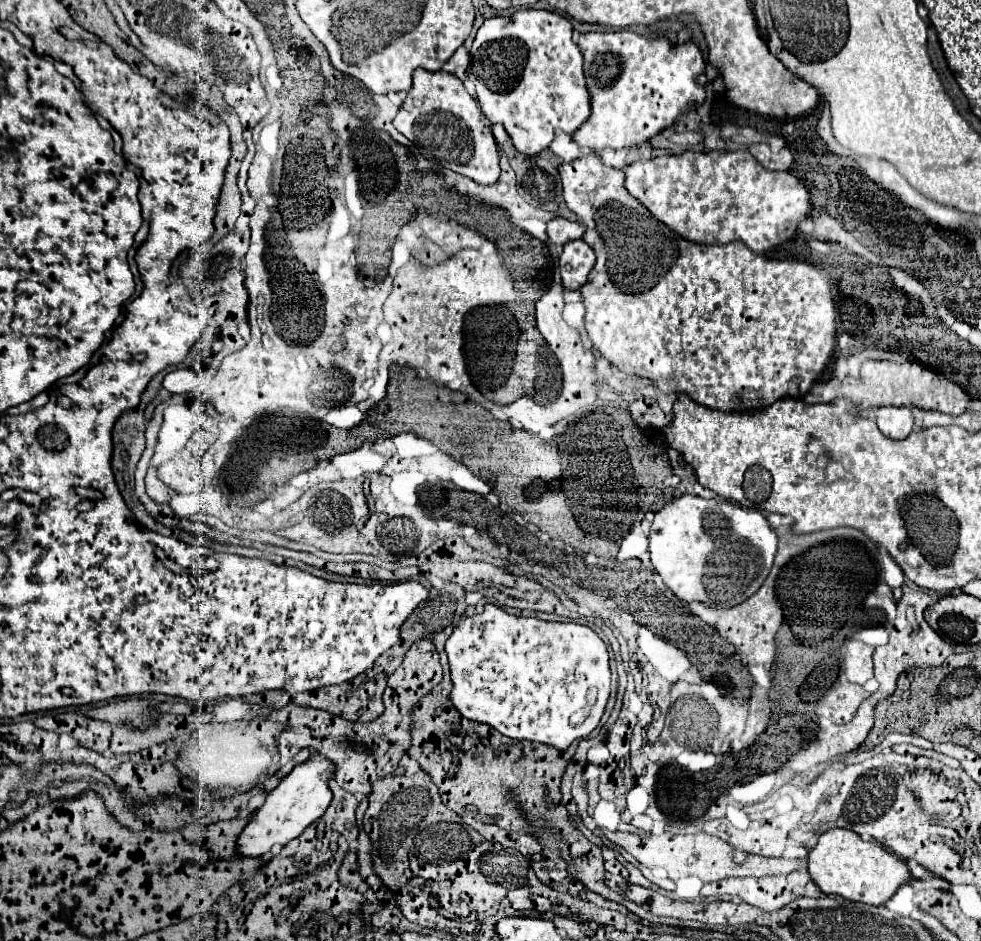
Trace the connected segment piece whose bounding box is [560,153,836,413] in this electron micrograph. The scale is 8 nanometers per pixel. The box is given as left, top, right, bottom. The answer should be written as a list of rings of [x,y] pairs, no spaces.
[[[588,153],[580,159],[574,159],[570,163],[560,165],[560,177],[562,177],[562,187],[564,187],[564,201],[570,211],[578,215],[582,225],[586,227],[584,241],[594,249],[596,253],[596,265],[588,275],[588,283],[582,285],[582,297],[586,305],[586,331],[588,337],[592,339],[594,347],[608,359],[612,361],[618,369],[630,375],[640,375],[648,377],[660,391],[664,393],[688,393],[694,401],[700,405],[718,409],[718,411],[734,411],[736,413],[746,413],[746,411],[756,411],[772,405],[774,401],[782,397],[792,397],[792,399],[802,399],[808,389],[812,387],[814,379],[818,373],[826,367],[832,351],[834,351],[834,341],[836,341],[836,309],[832,303],[830,295],[830,283],[828,277],[820,271],[816,271],[808,263],[800,261],[770,261],[764,255],[752,253],[744,243],[734,241],[728,245],[694,245],[690,241],[684,241],[680,235],[660,221],[652,217],[652,213],[632,197],[626,187],[624,187],[624,173],[612,167],[606,167],[596,153]]]

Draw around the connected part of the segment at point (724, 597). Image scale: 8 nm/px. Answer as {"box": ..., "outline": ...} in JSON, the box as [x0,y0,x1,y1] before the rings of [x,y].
{"box":[648,493,778,609],"outline":[[[688,493],[666,503],[656,513],[648,539],[650,539],[652,567],[664,579],[664,583],[680,599],[702,601],[716,609],[730,609],[746,601],[750,595],[754,595],[768,577],[778,549],[778,535],[774,533],[768,519],[760,511],[730,503],[726,499],[718,497],[704,499]]]}

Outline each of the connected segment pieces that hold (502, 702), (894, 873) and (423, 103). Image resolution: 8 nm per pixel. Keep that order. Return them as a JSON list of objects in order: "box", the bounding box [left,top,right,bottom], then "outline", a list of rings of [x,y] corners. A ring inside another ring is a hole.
[{"box":[446,603,610,751],"outline":[[[488,603],[482,613],[462,619],[452,637],[446,641],[446,653],[454,683],[454,689],[450,693],[454,707],[464,717],[486,723],[512,739],[548,743],[564,751],[576,739],[588,737],[598,727],[610,697],[610,667],[606,645],[590,627],[578,623],[548,623],[534,617],[516,617],[498,605]],[[588,689],[590,695],[596,693],[590,705],[590,713],[582,717],[582,721],[574,721],[574,717],[588,705]]]},{"box":[808,829,910,905],"outline":[[[828,829],[818,837],[818,843],[808,853],[808,873],[814,885],[822,893],[840,895],[850,901],[860,901],[868,905],[884,905],[896,889],[910,879],[906,863],[896,859],[890,851],[880,845],[872,845],[860,839],[858,833],[850,829]]]},{"box":[394,69,500,185],"outline":[[[416,69],[414,71],[414,85],[408,91],[398,115],[394,117],[394,127],[404,137],[408,137],[412,143],[416,143],[418,147],[428,145],[428,149],[426,149],[428,155],[424,155],[424,157],[426,159],[432,157],[438,165],[442,165],[446,169],[466,175],[480,185],[490,185],[500,177],[500,165],[498,165],[500,153],[498,153],[498,145],[492,137],[490,123],[484,117],[484,113],[480,111],[478,101],[474,97],[470,97],[470,93],[462,85],[462,81],[452,73]],[[448,123],[458,123],[458,127],[462,125],[460,137],[466,137],[466,133],[468,133],[468,141],[474,139],[478,143],[466,143],[466,139],[448,137],[446,131],[452,129]]]}]

